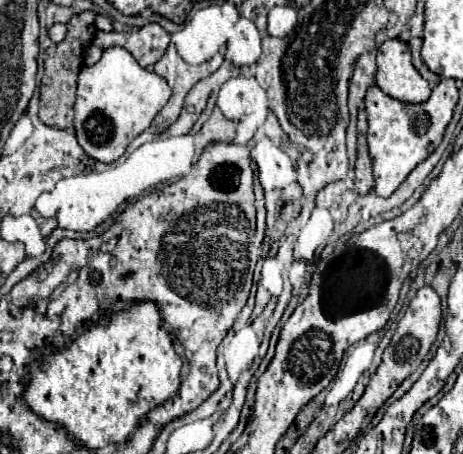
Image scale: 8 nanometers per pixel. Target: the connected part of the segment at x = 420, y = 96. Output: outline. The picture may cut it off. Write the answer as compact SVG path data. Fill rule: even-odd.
M400 39L382 43L376 55L376 85L390 97L404 103L424 103L430 97L428 81L412 65L410 49Z

